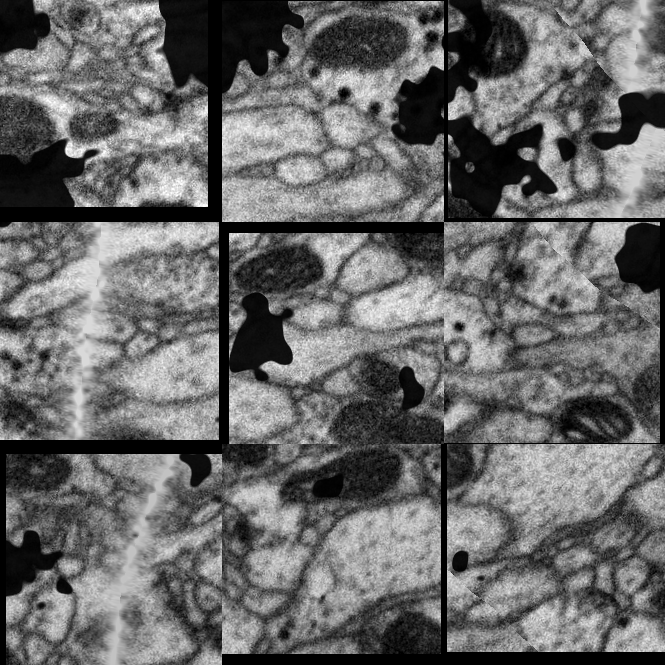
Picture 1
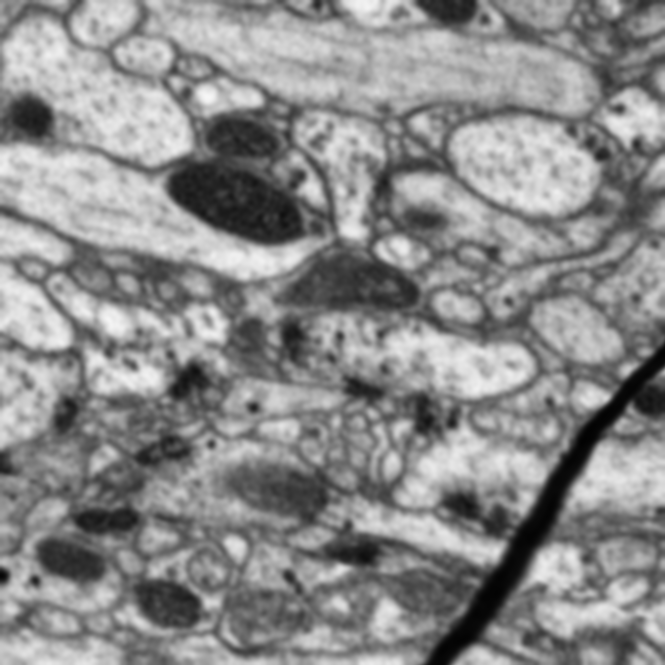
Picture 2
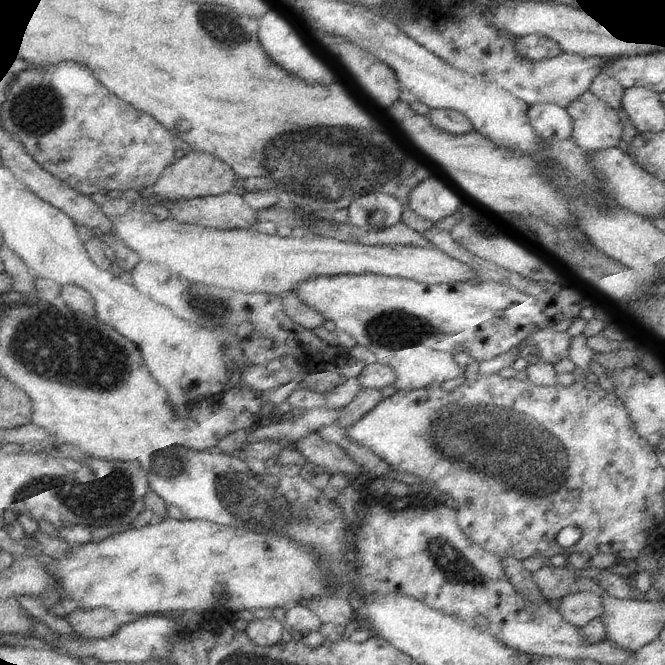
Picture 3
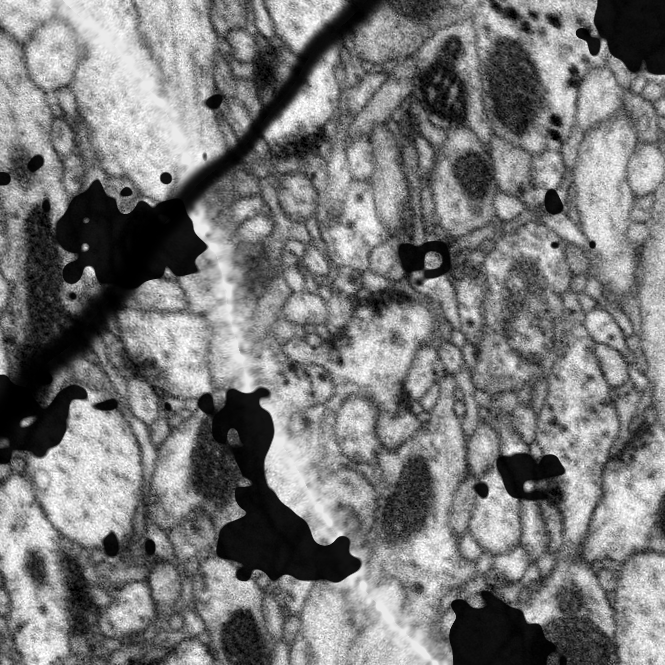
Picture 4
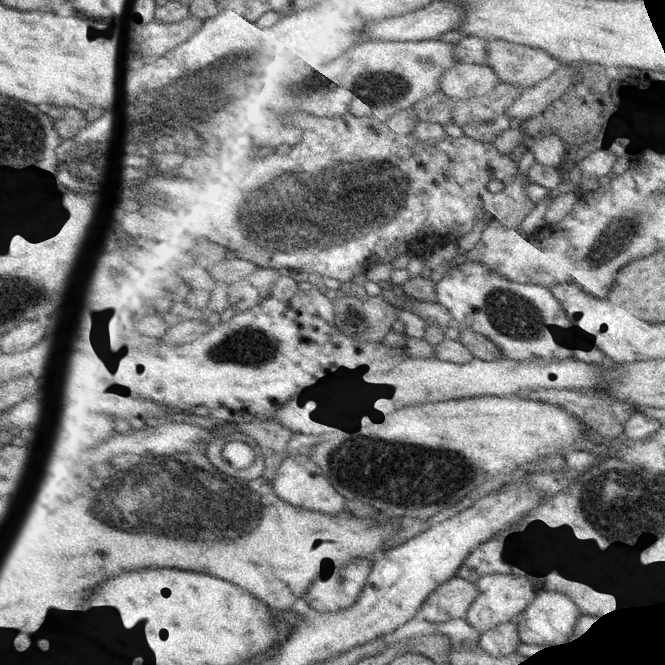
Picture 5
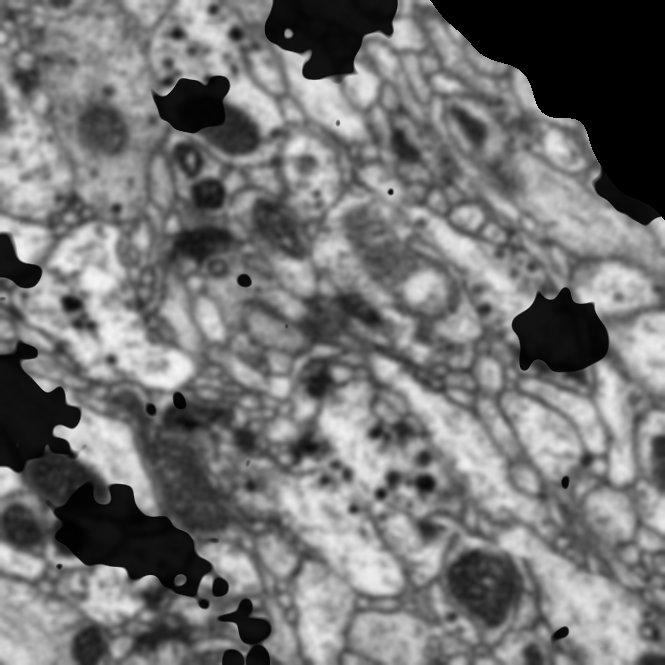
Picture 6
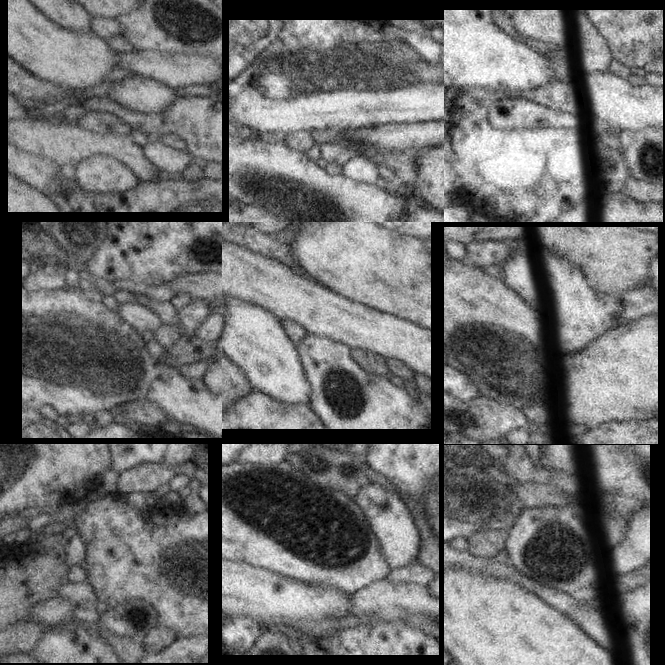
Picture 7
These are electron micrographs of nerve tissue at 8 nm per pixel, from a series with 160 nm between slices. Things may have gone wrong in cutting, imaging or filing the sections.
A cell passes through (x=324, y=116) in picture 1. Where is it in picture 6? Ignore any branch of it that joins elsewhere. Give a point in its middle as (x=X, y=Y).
(x=266, y=69)

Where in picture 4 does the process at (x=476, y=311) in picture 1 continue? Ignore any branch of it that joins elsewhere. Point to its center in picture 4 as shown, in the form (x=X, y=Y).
(x=350, y=238)

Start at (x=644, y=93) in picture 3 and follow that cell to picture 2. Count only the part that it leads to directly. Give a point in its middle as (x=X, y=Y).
(x=107, y=12)

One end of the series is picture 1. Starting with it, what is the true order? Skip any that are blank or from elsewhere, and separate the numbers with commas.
1, 4, 6, 2, 7, 5, 3

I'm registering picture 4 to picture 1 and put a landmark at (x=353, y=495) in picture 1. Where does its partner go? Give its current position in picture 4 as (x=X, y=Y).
(x=47, y=526)

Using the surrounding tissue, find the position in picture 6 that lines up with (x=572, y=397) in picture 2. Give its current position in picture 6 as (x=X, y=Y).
(x=429, y=590)

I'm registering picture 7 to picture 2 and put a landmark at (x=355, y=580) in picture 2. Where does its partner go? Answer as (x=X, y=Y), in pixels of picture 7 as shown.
(x=386, y=54)

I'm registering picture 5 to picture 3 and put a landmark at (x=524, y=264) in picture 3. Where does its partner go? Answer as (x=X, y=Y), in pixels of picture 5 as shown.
(x=398, y=418)

